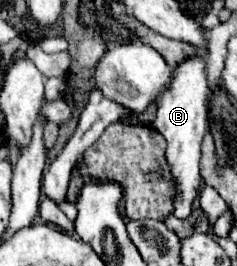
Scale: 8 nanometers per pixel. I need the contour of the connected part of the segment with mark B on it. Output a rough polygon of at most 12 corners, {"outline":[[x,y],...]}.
{"outline":[[206,54],[174,68],[154,128],[166,138],[176,218],[200,192]]}

